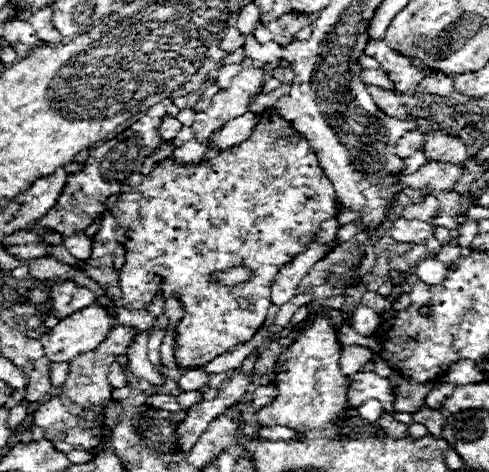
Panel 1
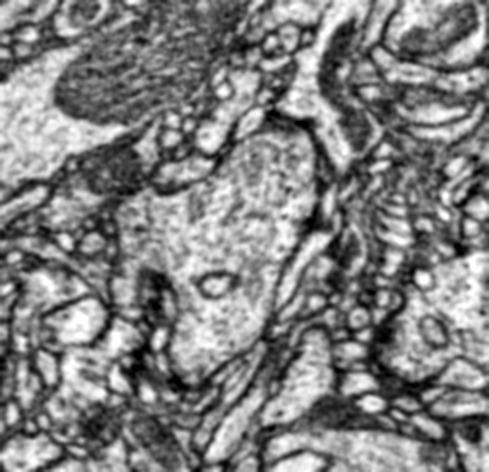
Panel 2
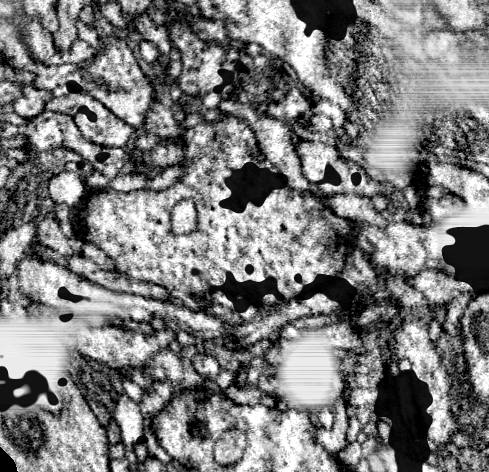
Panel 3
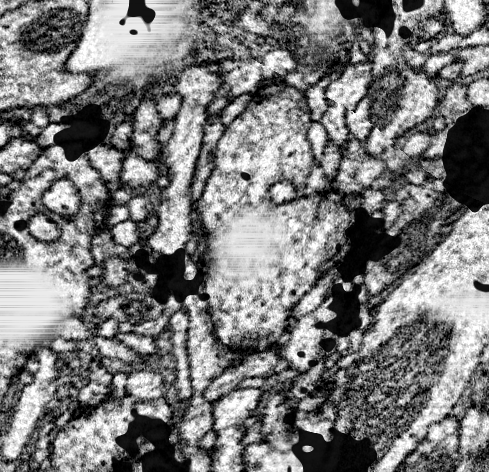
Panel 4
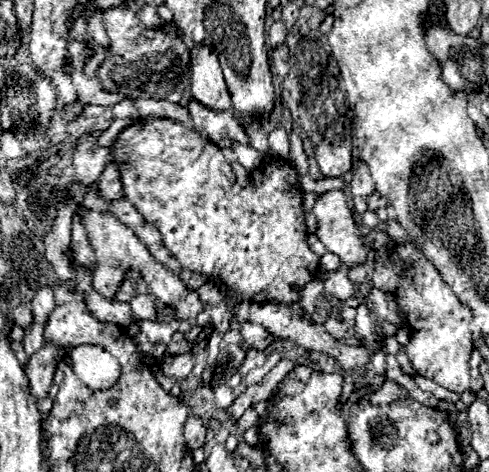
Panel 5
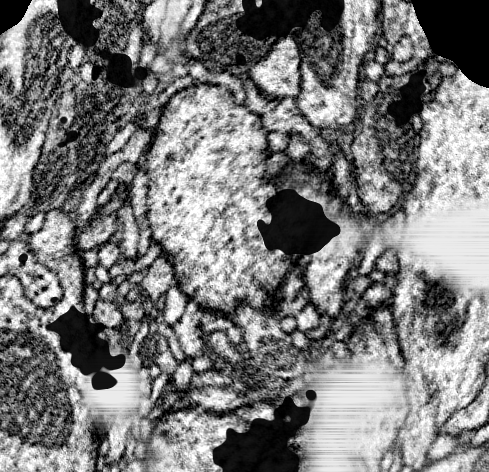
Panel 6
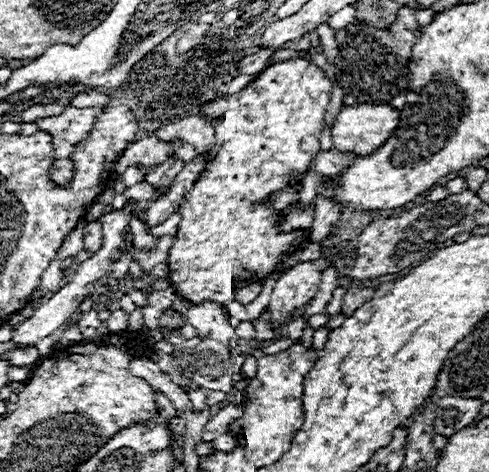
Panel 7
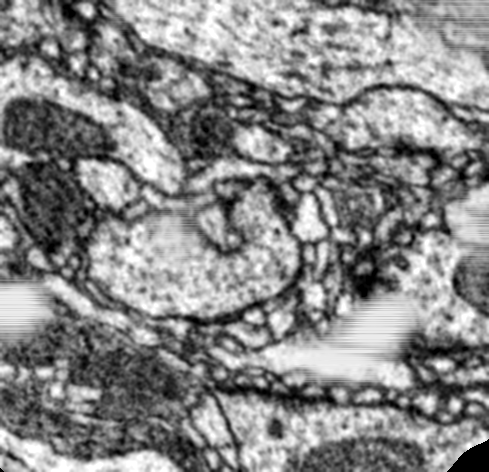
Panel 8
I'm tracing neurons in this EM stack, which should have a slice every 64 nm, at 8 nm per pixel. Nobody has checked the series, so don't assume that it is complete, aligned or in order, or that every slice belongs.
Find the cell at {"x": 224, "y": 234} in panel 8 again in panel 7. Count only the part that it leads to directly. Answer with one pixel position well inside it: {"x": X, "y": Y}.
{"x": 281, "y": 199}

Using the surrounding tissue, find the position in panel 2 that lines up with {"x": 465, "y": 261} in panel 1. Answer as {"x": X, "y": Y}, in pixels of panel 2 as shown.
{"x": 453, "y": 270}

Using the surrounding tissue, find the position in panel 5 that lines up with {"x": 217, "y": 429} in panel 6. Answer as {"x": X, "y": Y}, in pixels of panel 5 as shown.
{"x": 306, "y": 388}

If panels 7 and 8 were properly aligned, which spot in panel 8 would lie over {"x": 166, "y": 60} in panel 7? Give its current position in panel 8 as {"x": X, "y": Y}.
{"x": 113, "y": 398}

